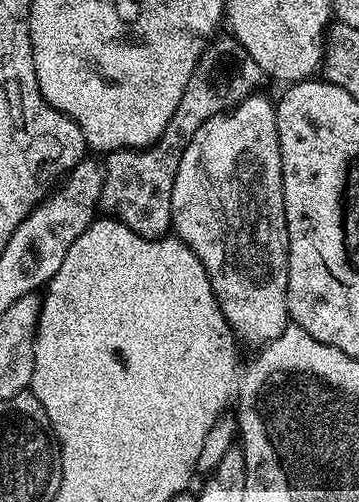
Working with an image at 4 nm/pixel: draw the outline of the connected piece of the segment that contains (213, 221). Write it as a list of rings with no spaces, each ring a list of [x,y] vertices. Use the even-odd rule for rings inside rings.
[[[262,93],[249,95],[235,107],[216,117],[208,117],[196,129],[192,141],[188,141],[188,149],[184,149],[184,157],[180,157],[180,169],[176,169],[176,185],[172,185],[172,231],[177,238],[186,242],[200,257],[204,269],[210,278],[218,304],[228,321],[235,336],[243,344],[258,343],[265,345],[280,337],[280,333],[288,325],[288,229],[286,228],[286,214],[284,213],[284,189],[282,188],[282,154],[278,144],[278,130],[276,129],[276,107],[273,102],[262,96]]]

